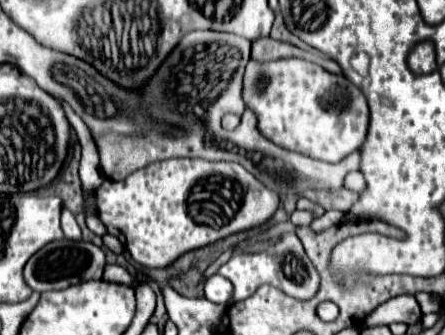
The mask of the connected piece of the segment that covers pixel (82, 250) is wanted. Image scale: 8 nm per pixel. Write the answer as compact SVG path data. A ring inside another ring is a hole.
M65 239L65 241L51 241L43 249L39 249L27 261L23 277L25 277L25 283L33 291L41 293L41 291L51 291L51 289L65 289L69 285L77 285L89 279L101 279L103 269L105 269L105 253L97 245Z

